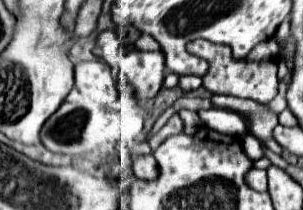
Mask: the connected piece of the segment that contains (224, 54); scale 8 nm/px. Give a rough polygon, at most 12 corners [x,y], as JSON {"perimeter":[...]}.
{"perimeter":[[193,40],[203,86],[267,104],[278,93],[275,62],[233,60],[231,48]]}

